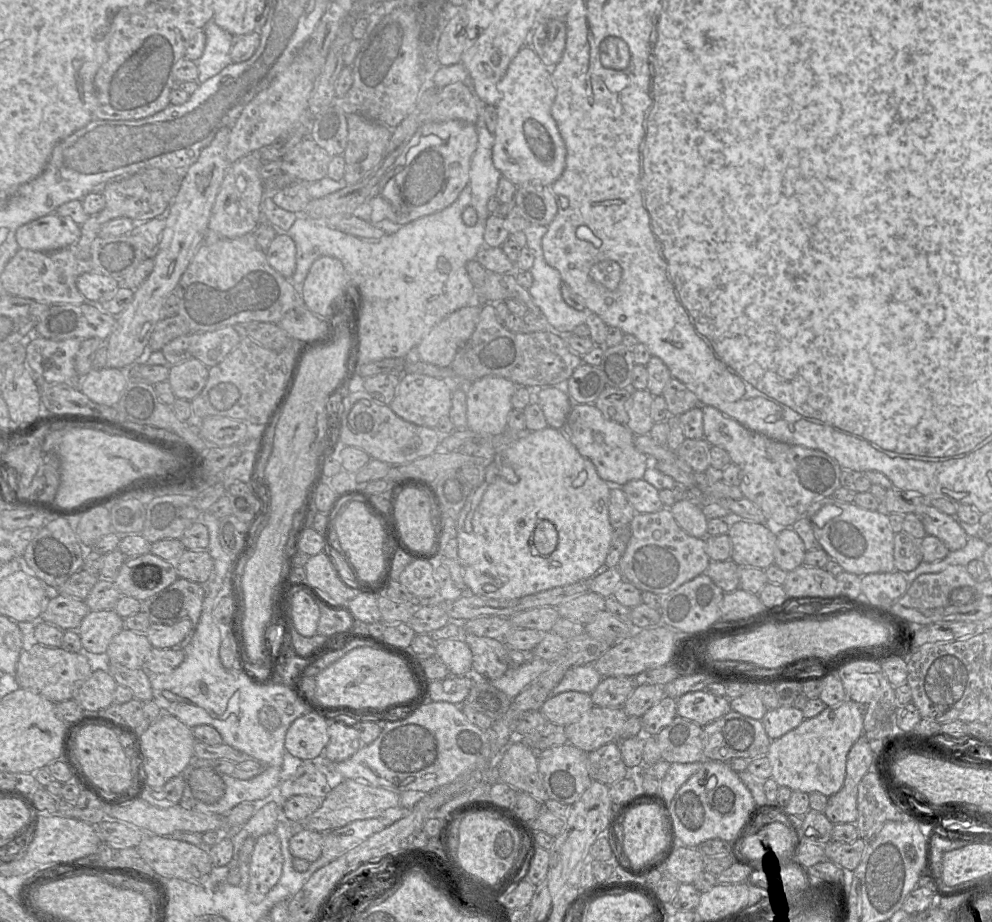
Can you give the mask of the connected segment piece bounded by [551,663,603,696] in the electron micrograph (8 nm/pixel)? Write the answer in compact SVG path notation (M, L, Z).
M594 663L576 666L566 672L559 684L551 692L551 696L567 691L591 694L602 679L603 677L595 669Z

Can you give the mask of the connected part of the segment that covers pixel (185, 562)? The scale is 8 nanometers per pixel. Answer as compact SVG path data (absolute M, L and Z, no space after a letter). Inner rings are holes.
M184 550L174 561L178 577L205 585L213 570L213 559L207 550Z

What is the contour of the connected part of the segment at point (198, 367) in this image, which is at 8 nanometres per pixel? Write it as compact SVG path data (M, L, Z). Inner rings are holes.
M188 359L169 367L168 382L176 399L191 401L204 388L208 369L197 359Z

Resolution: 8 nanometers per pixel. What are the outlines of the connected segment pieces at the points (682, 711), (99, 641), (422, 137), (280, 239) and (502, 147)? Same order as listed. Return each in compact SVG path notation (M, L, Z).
M706 690L688 692L677 699L677 715L704 727L731 711L730 700Z
M110 609L89 611L83 618L77 632L85 651L104 654L111 640L122 629L124 629L124 619L113 609Z
M463 121L423 123L370 193L370 198L366 201L370 216L364 220L383 230L386 235L392 235L403 225L447 208L469 184L471 160L477 145L476 125Z
M278 233L266 250L269 265L290 280L296 269L296 246L286 233Z
M525 45L510 62L497 88L500 99L495 106L498 120L492 150L495 167L517 187L528 184L551 186L564 171L567 154L551 113L556 98L551 68L547 68L536 52Z

